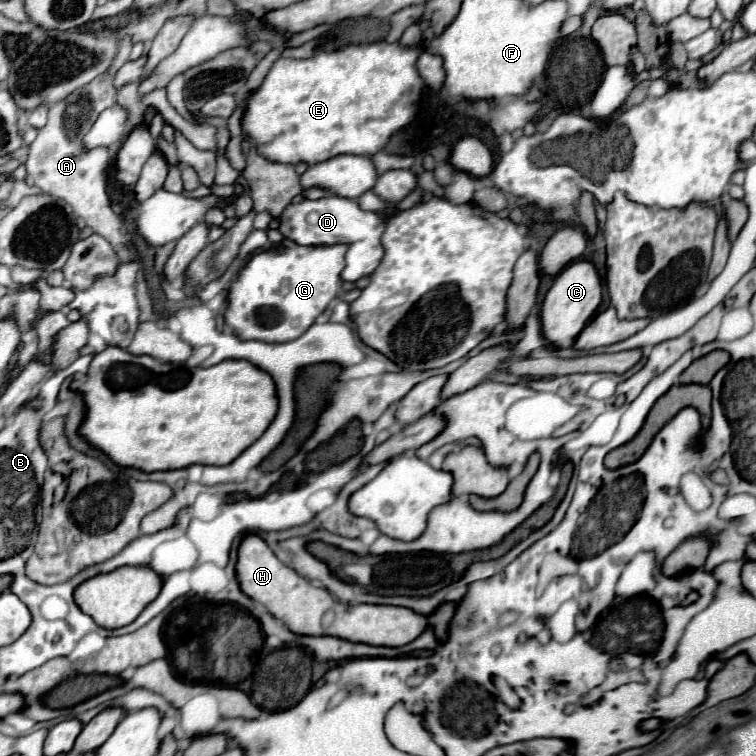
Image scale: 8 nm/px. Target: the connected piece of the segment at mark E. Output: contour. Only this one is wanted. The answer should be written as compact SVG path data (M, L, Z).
M383 41L383 43L349 45L349 47L343 47L343 49L339 49L339 51L331 51L331 53L319 51L319 53L317 53L315 57L311 57L311 59L287 59L287 57L279 57L279 59L271 65L271 69L269 69L265 81L261 83L261 87L259 87L259 89L249 97L249 101L247 101L247 111L245 111L245 115L243 115L243 133L245 133L253 143L259 145L259 153L261 153L261 155L265 155L267 159L277 161L277 163L291 163L291 165L295 165L295 163L305 161L307 165L315 165L315 163L333 159L333 157L337 157L337 155L341 155L341 153L371 157L371 155L379 153L379 151L387 145L389 137L391 137L395 131L407 127L407 125L415 119L417 107L421 107L423 95L425 95L425 91L423 91L423 89L425 89L425 83L423 83L423 79L421 79L419 73L417 73L417 59L419 59L421 51L423 51L421 47L403 47L401 43L385 43L385 41Z

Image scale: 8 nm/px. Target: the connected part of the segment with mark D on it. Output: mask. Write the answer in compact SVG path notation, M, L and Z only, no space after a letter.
M329 195L317 201L297 201L291 203L283 215L279 217L281 225L279 231L283 237L295 241L297 245L303 247L329 247L337 243L345 243L349 249L345 253L345 269L341 271L343 281L357 281L365 275L371 275L377 265L383 259L383 245L381 245L381 235L385 231L385 221L373 213L373 211L363 211L355 199L345 199L339 195Z

